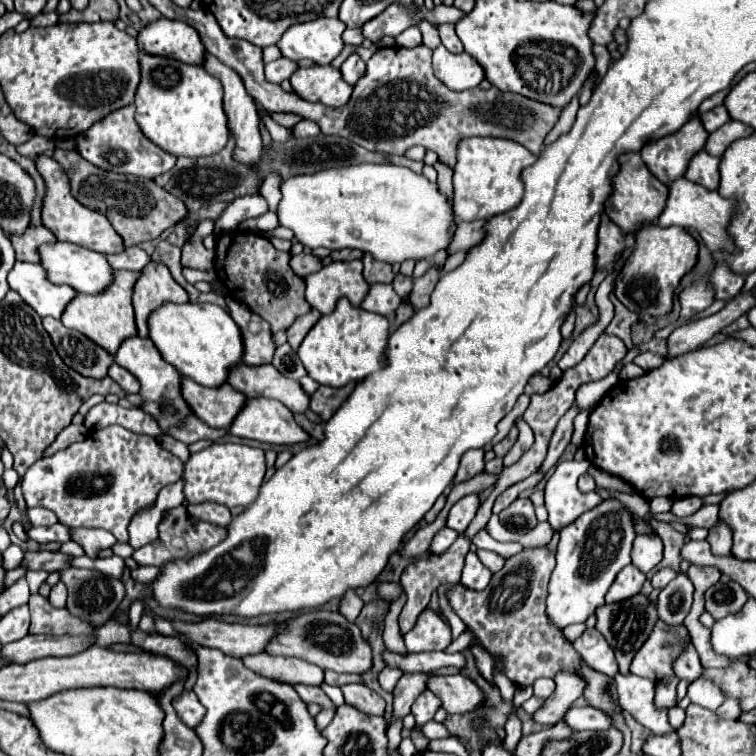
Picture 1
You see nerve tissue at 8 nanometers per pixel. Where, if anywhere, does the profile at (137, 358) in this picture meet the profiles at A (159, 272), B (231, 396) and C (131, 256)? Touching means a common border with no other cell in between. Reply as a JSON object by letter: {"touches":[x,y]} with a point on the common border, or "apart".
{"A":{"touches":[142,337]},"B":{"touches":[185,399]},"C":"apart"}

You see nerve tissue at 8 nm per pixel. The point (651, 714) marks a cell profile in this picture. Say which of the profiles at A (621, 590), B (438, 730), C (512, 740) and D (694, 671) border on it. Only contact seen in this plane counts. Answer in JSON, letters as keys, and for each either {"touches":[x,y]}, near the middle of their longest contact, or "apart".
{"A":"apart","B":"apart","C":"apart","D":"apart"}

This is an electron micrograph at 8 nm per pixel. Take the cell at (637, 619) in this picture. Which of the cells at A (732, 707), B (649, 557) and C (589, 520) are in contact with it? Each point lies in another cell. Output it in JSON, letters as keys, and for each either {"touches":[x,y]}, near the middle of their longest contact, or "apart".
{"A":"apart","B":"apart","C":{"touches":[598,606]}}

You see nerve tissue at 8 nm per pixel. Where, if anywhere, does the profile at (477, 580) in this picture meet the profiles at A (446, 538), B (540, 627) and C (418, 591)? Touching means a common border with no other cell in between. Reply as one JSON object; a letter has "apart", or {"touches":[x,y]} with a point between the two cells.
{"A":"apart","B":{"touches":[475,589]},"C":{"touches":[463,566]}}

